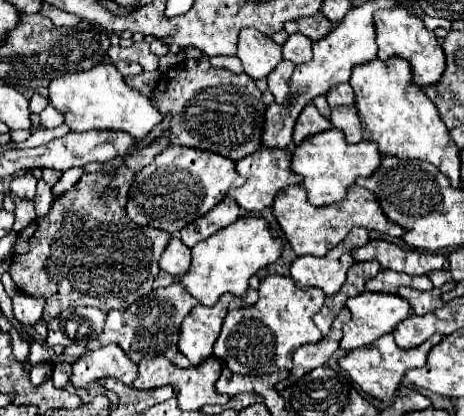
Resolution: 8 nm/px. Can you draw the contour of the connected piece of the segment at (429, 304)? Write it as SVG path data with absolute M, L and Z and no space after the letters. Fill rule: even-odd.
M400 287L398 295L404 297L412 305L416 315L424 315L424 313L436 311L436 309L440 309L444 305L440 301L438 293L434 293L434 291L416 291L412 287Z

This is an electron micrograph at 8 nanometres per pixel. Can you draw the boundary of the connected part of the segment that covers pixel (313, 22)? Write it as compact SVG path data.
M318 11L316 15L312 15L312 17L302 17L302 19L296 19L294 21L296 23L296 27L298 27L298 31L300 33L304 33L308 39L312 39L312 41L318 41L318 39L322 39L324 35L328 35L328 31L332 29L332 23Z

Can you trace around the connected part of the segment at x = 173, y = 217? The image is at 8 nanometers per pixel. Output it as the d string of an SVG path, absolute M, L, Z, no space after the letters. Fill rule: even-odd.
M170 145L158 153L148 167L134 175L134 183L128 191L126 215L136 225L178 233L184 229L184 225L190 225L198 217L206 215L214 205L218 205L228 189L240 185L244 185L244 177L236 173L234 161L202 149Z

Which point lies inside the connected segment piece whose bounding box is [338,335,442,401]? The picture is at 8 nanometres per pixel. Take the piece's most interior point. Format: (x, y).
(378, 368)

